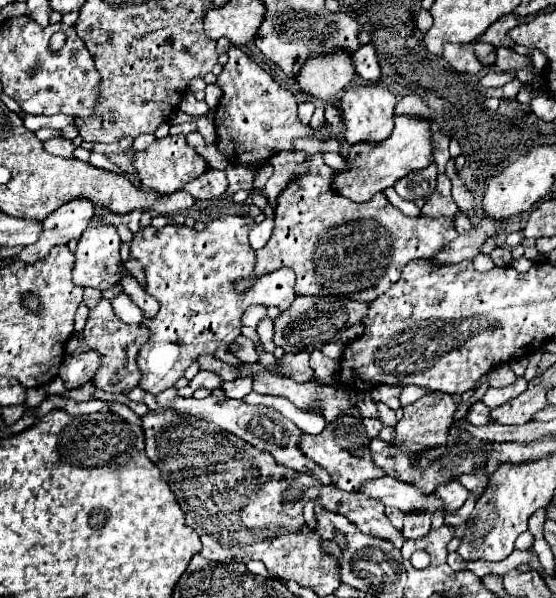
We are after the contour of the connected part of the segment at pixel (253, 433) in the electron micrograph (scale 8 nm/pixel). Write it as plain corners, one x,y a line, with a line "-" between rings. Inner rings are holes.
169,388
165,392
159,392
159,394
145,394
143,402
153,410
153,412
159,412
159,410
165,410
165,408
171,408
175,410
177,414
181,416
197,416
197,418
203,418
207,422
213,422
217,426
221,426
223,430
231,432
231,434
237,434
241,440
249,442
251,446
255,446
257,450
265,450
265,452
271,452
273,458
287,466
287,468
293,468
297,472
308,474
313,478
320,480
324,485
331,483
331,477
328,472
321,466
315,464
311,460
301,454
301,450
297,448
299,444
299,434
301,430
291,422
287,420
285,416
281,416
277,410
273,408
267,408
267,406
251,406
251,404
245,404
243,400
231,400
231,398
225,398
225,400
219,400
219,398
213,398
213,396
207,396
205,400
197,400
193,396
189,396
189,404
183,404
183,396
179,396
177,388
-
308,464
311,464
311,468
307,468

